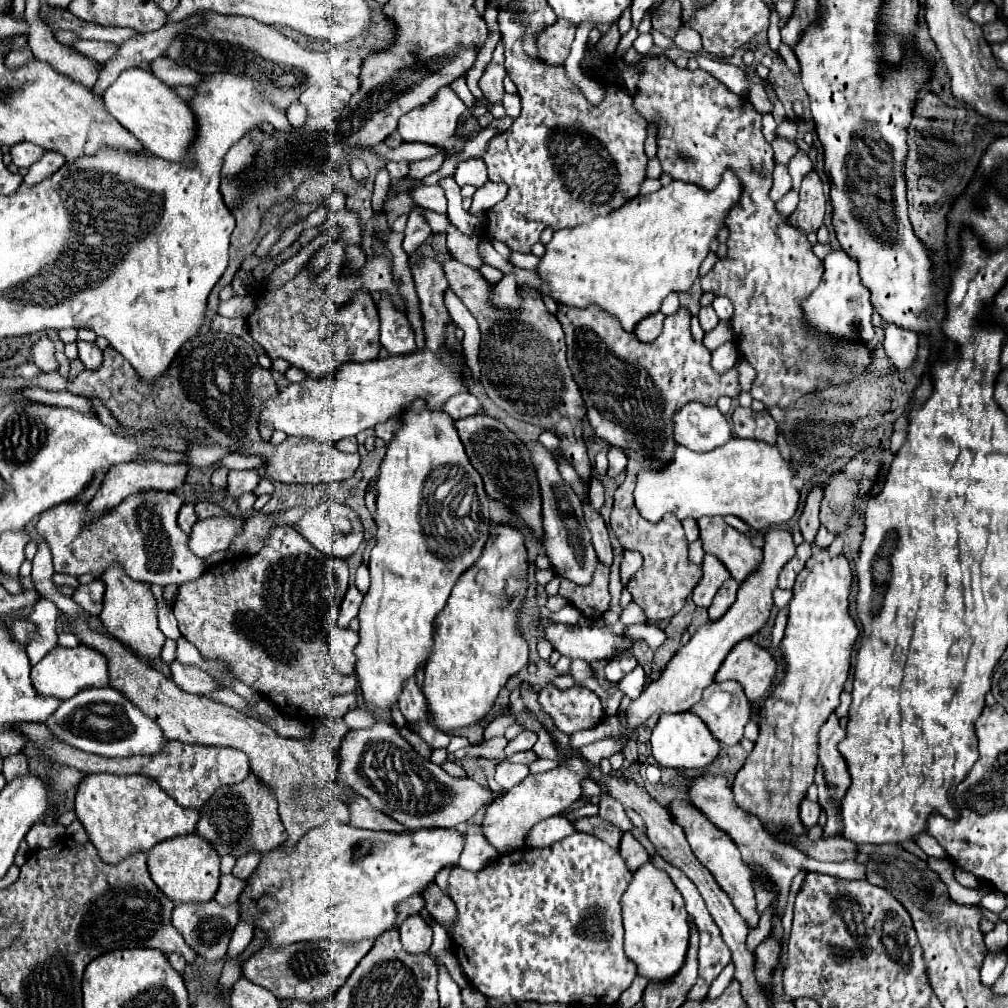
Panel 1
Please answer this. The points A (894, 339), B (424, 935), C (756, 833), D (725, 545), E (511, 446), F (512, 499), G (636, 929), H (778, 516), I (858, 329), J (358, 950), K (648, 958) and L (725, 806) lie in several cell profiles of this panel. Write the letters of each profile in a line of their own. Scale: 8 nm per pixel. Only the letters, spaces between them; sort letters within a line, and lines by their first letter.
A
B
C L
D
E F
G K
H
I
J

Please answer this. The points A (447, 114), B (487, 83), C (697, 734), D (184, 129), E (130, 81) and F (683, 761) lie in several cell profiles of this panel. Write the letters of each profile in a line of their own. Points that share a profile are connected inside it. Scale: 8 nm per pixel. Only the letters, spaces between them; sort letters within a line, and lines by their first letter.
A
B
C F
D E

